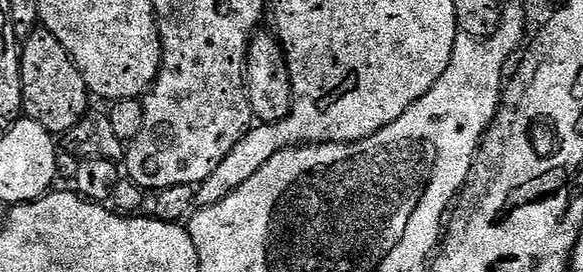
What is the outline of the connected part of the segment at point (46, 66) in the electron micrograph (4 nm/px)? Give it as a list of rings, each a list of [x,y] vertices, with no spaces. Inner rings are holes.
[[[38,29],[25,40],[20,51],[22,61],[22,98],[24,111],[31,119],[44,125],[52,133],[72,130],[88,109],[90,90],[82,70],[73,56],[49,31]]]

